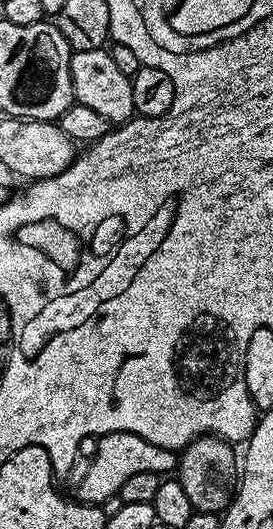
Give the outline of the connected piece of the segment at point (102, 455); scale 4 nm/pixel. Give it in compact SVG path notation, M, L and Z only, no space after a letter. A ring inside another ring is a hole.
M119 431L101 435L95 443L96 452L93 453L92 460L89 461L88 468L85 469L84 476L81 477L80 484L74 492L75 498L82 503L104 505L107 499L115 500L119 496L122 484L130 477L134 477L134 473L154 473L164 477L175 472L178 467L177 452L170 450L167 446L150 445L150 441L134 433Z

